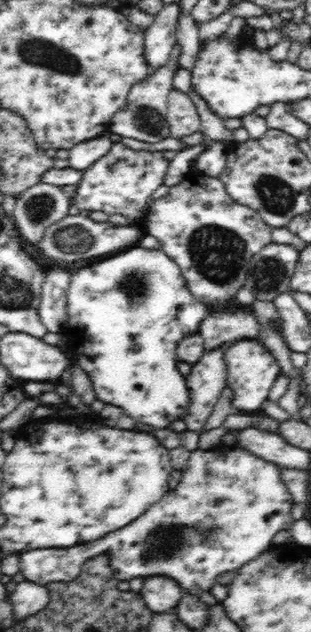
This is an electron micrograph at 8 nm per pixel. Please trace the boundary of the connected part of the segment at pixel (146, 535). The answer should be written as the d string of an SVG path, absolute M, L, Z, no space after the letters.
M238 444L232 446L218 446L208 451L197 448L192 451L185 467L181 470L180 482L174 490L167 492L157 503L127 527L105 535L93 543L85 543L79 547L69 549L39 549L27 551L19 555L19 569L27 581L43 583L67 582L75 579L81 571L83 563L91 557L107 554L113 575L121 581L129 581L133 577L150 578L151 576L164 575L173 578L184 593L199 597L199 593L210 591L217 584L215 578L221 573L235 571L244 563L258 558L265 550L269 549L273 537L278 531L289 530L294 522L291 516L293 496L287 486L282 482L280 467L259 458L243 449Z

